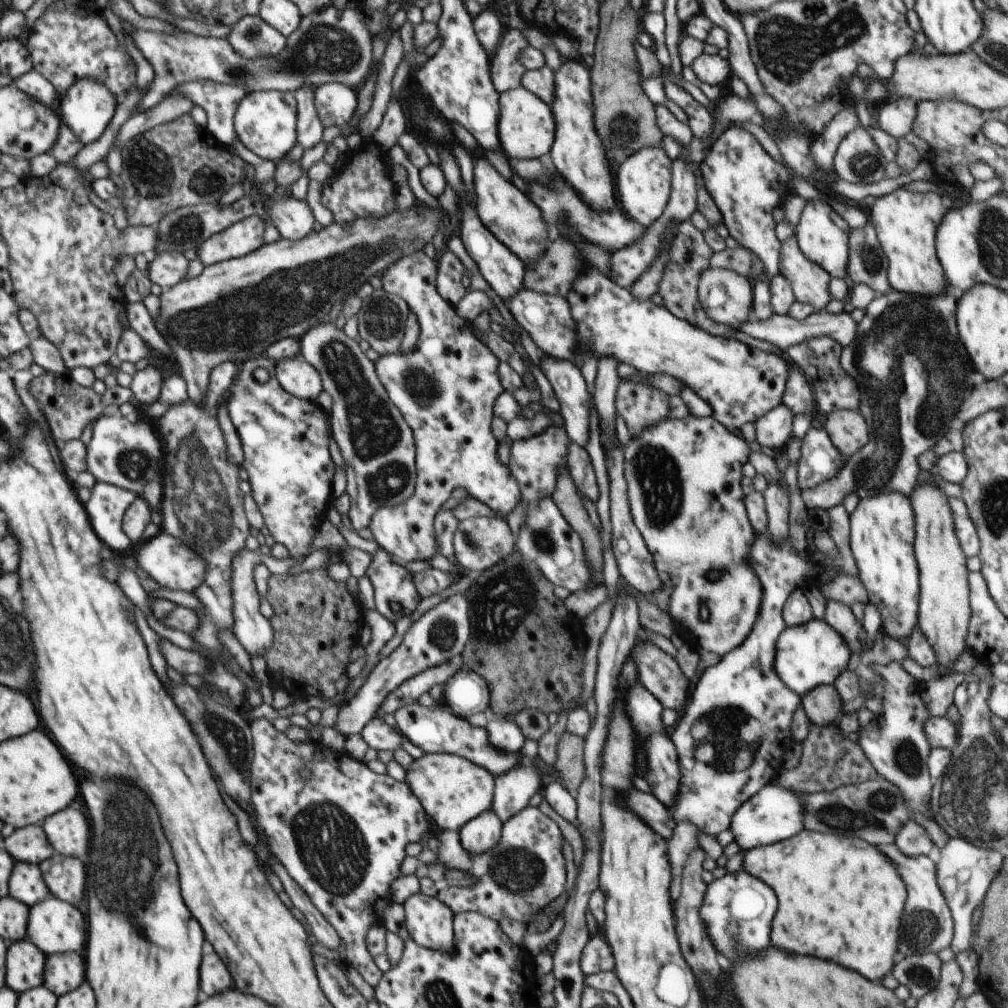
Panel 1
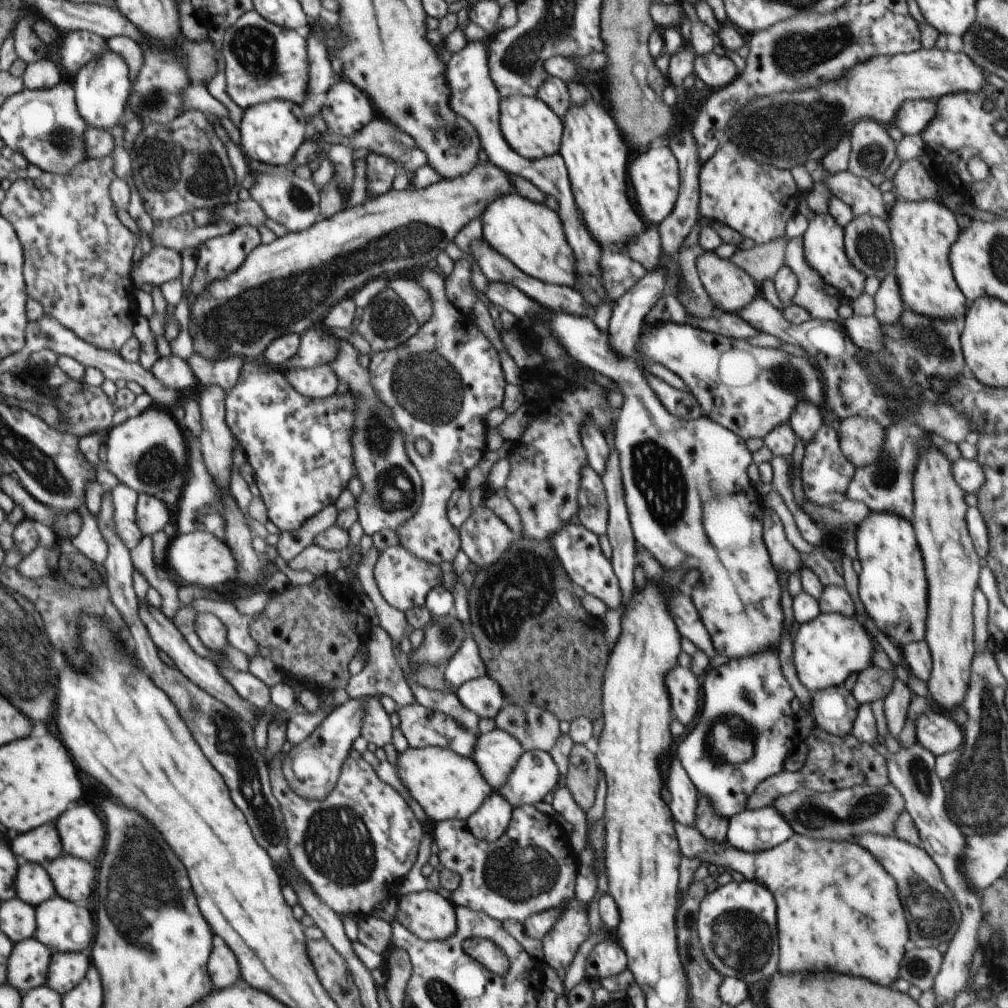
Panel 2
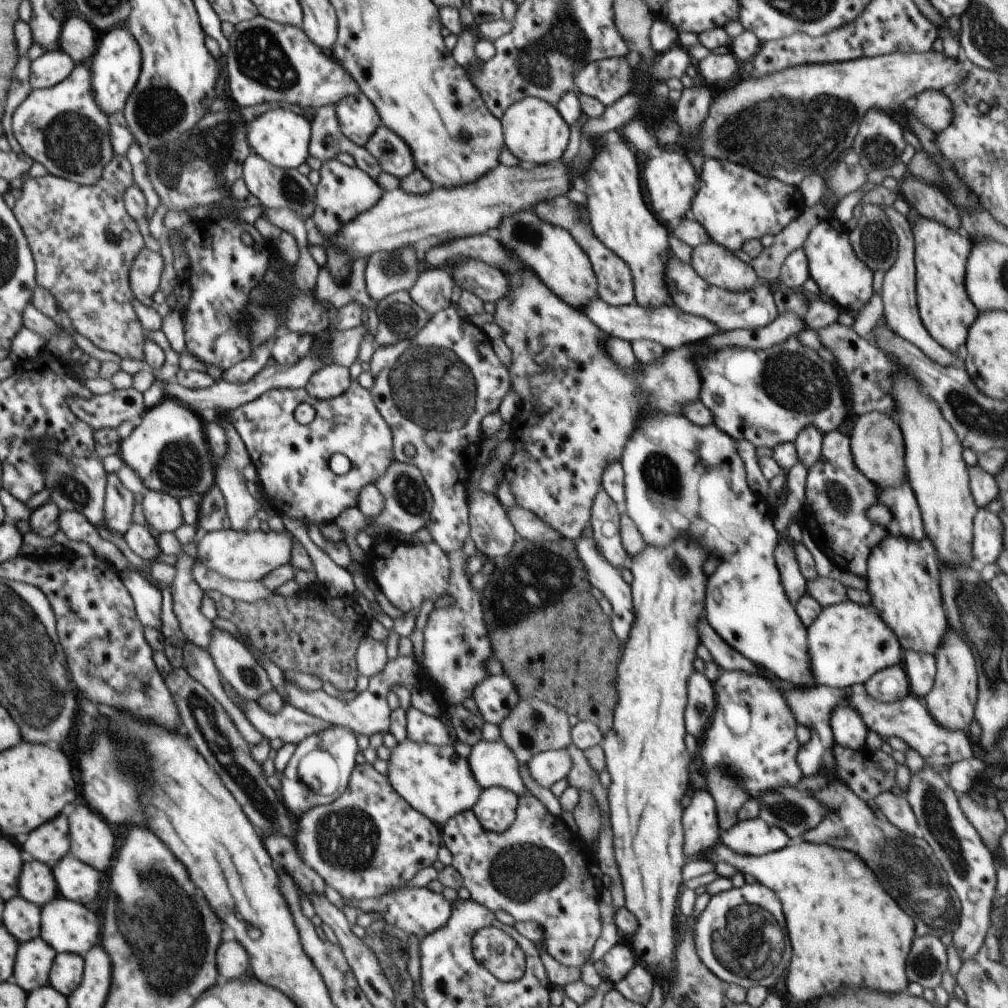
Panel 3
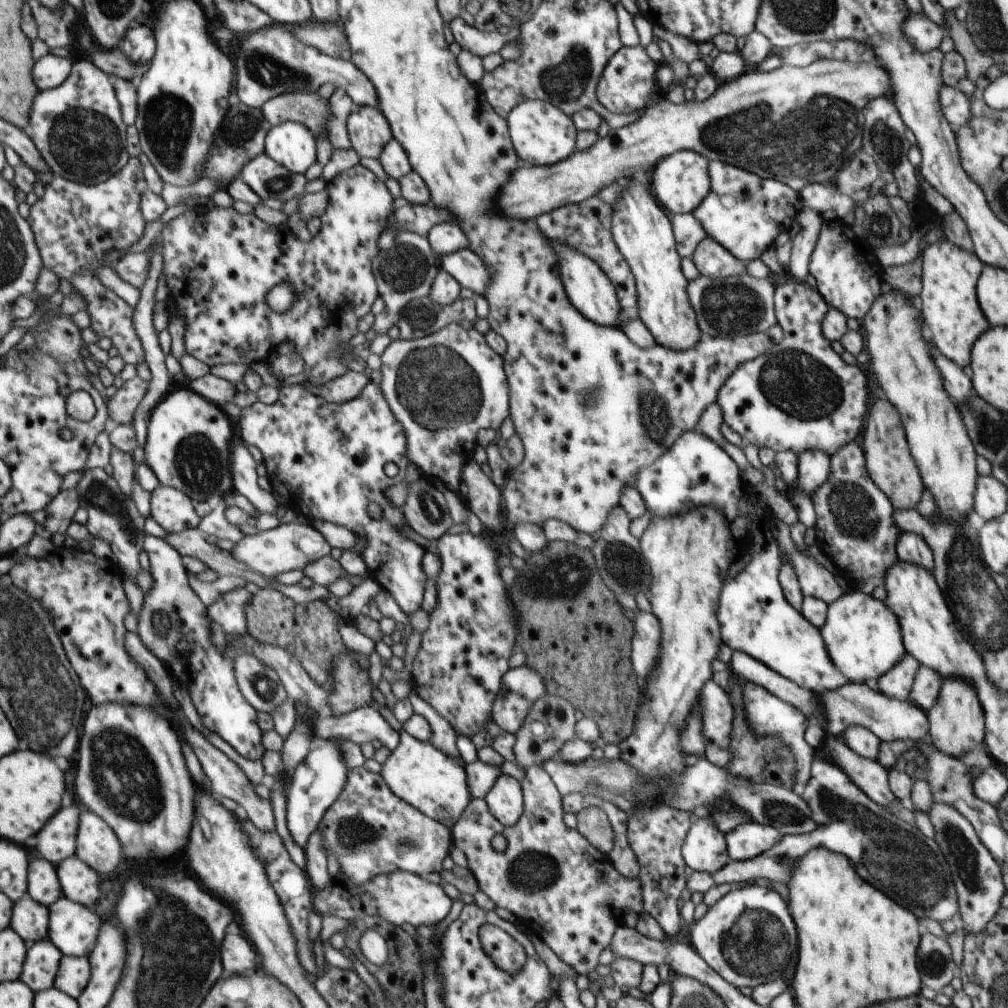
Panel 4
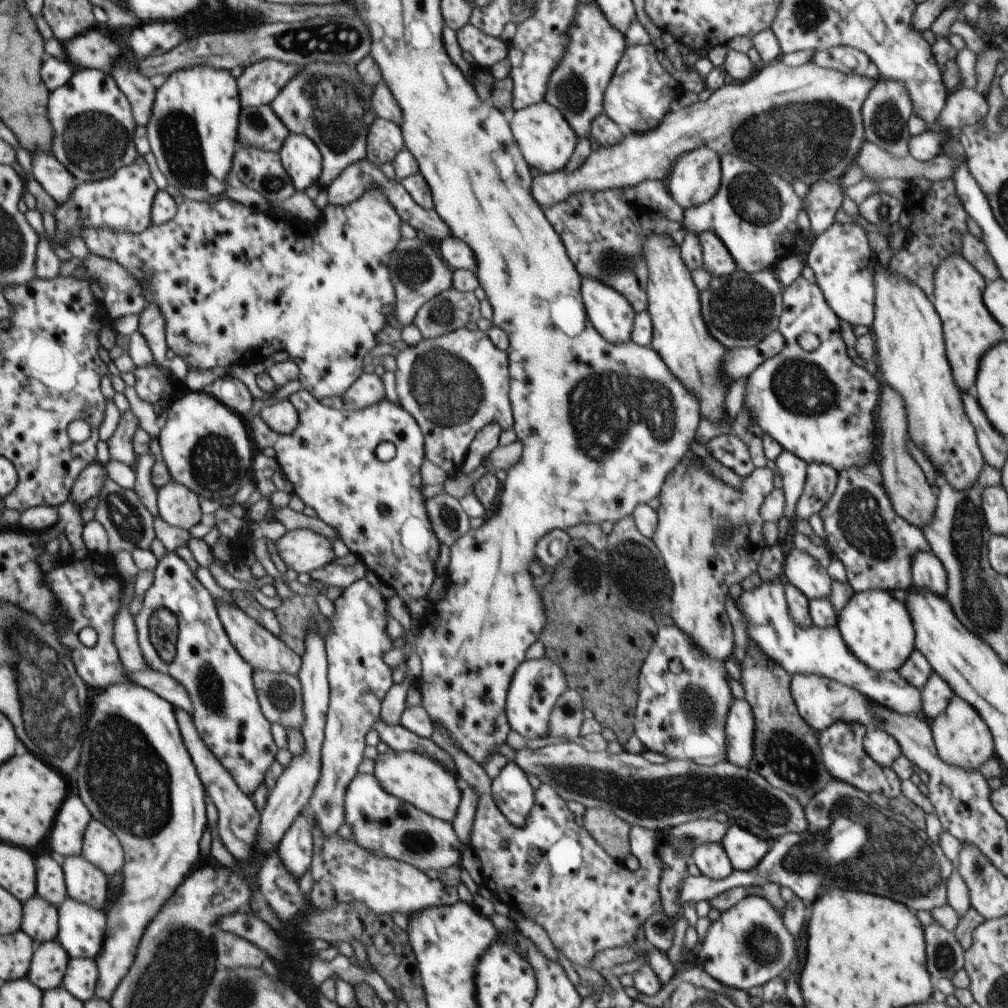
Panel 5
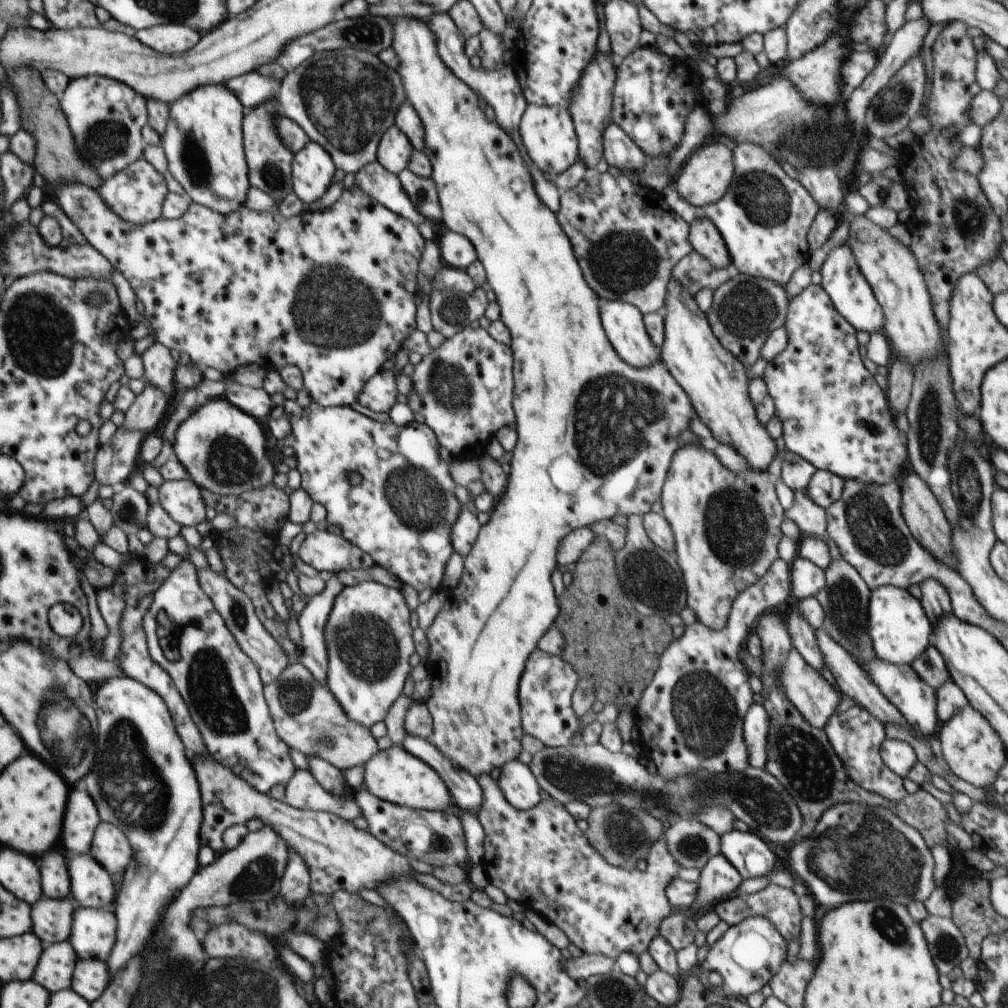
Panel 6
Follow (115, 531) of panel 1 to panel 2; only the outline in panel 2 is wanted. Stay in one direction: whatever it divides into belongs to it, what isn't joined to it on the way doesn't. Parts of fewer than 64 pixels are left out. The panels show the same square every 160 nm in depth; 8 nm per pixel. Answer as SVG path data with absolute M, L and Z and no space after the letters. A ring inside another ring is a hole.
M120 484L110 489L113 500L114 522L117 535L121 541L132 550L136 548L143 532L137 525L137 496L139 495L133 488Z

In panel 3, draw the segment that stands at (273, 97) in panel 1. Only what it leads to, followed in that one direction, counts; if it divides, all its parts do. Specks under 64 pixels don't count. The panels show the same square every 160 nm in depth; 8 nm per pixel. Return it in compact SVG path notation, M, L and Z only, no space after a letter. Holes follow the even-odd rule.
M268 108L248 123L246 140L252 148L252 154L260 156L268 164L282 169L297 169L309 158L310 136L311 121L300 113L297 114L288 108Z

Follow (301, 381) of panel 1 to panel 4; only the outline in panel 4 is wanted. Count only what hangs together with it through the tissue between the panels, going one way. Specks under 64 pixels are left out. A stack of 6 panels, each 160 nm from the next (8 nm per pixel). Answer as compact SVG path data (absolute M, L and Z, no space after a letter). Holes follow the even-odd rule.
M349 370L346 374L331 380L318 389L320 397L324 400L329 403L342 404L355 399L369 382L370 379L364 373Z

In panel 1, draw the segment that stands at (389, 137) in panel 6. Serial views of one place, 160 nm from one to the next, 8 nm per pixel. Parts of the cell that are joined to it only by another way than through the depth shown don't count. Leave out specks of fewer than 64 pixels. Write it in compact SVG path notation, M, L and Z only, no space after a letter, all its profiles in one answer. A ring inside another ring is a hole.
M324 83L315 90L315 107L324 127L344 126L356 112L357 92L342 83Z

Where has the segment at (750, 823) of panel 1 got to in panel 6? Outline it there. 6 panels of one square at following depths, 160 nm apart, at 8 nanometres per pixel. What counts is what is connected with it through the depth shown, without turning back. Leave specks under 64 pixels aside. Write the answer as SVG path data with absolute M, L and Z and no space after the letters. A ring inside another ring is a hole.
M734 830L721 836L721 854L743 879L768 876L776 864L774 852L758 834Z

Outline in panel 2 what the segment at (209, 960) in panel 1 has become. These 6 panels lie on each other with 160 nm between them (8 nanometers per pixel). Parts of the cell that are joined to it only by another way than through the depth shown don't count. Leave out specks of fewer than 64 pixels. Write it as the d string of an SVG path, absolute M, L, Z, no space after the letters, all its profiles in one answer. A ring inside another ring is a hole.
M214 940L214 960L210 960L210 978L214 980L214 988L228 988L240 976L238 960L230 948L226 948L224 940Z

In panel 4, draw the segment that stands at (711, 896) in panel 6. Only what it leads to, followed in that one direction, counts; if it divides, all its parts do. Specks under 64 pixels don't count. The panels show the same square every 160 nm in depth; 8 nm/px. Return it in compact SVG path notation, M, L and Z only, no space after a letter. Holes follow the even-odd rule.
M711 816L691 823L681 853L692 872L717 873L730 861L725 834L714 826Z

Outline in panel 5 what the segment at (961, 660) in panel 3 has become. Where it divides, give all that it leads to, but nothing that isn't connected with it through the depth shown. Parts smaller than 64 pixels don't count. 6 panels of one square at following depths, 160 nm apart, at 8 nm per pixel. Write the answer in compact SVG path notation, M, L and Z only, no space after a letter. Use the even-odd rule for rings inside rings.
M955 694L950 699L945 711L929 722L939 757L946 764L967 771L978 771L994 756L994 740L986 722L978 716L978 712L968 702L964 702L958 695Z

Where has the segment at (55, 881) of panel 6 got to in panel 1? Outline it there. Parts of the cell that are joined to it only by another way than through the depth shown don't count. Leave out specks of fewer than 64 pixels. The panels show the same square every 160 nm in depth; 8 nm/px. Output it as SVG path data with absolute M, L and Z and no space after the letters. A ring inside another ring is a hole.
M18 861L9 880L9 895L29 905L30 908L47 898L49 885L45 883L40 869L36 864Z

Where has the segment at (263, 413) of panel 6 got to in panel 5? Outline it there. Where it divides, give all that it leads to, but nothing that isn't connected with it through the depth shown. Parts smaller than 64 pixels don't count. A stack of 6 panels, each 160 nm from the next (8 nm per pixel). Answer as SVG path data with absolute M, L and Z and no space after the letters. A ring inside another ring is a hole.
M230 376L226 379L216 379L211 385L206 385L203 391L217 397L222 404L242 417L252 410L252 401L255 399L241 380Z

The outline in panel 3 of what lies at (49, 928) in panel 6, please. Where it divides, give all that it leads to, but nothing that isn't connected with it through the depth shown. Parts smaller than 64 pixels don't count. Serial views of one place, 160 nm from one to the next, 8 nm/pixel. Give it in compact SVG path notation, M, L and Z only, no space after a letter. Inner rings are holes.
M22 896L5 901L3 925L23 943L37 939L41 936L40 906Z

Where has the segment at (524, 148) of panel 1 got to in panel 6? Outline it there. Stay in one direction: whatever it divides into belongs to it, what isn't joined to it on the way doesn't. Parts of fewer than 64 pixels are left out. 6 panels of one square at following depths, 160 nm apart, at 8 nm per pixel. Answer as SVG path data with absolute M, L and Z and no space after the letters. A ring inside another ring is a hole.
M527 103L519 131L527 154L536 167L553 177L568 170L579 160L579 142L570 111L563 106Z

